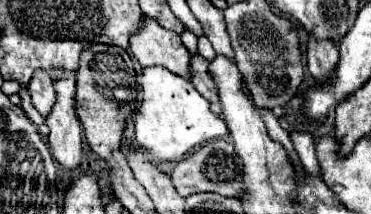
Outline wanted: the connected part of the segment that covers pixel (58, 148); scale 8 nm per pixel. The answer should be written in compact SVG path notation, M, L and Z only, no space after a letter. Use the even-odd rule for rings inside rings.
M53 69L55 75L65 75L65 79L57 79L53 83L57 91L57 103L53 105L53 111L45 117L45 123L49 127L49 147L53 153L53 159L65 165L67 169L75 169L81 163L81 123L75 113L75 71L61 71Z

